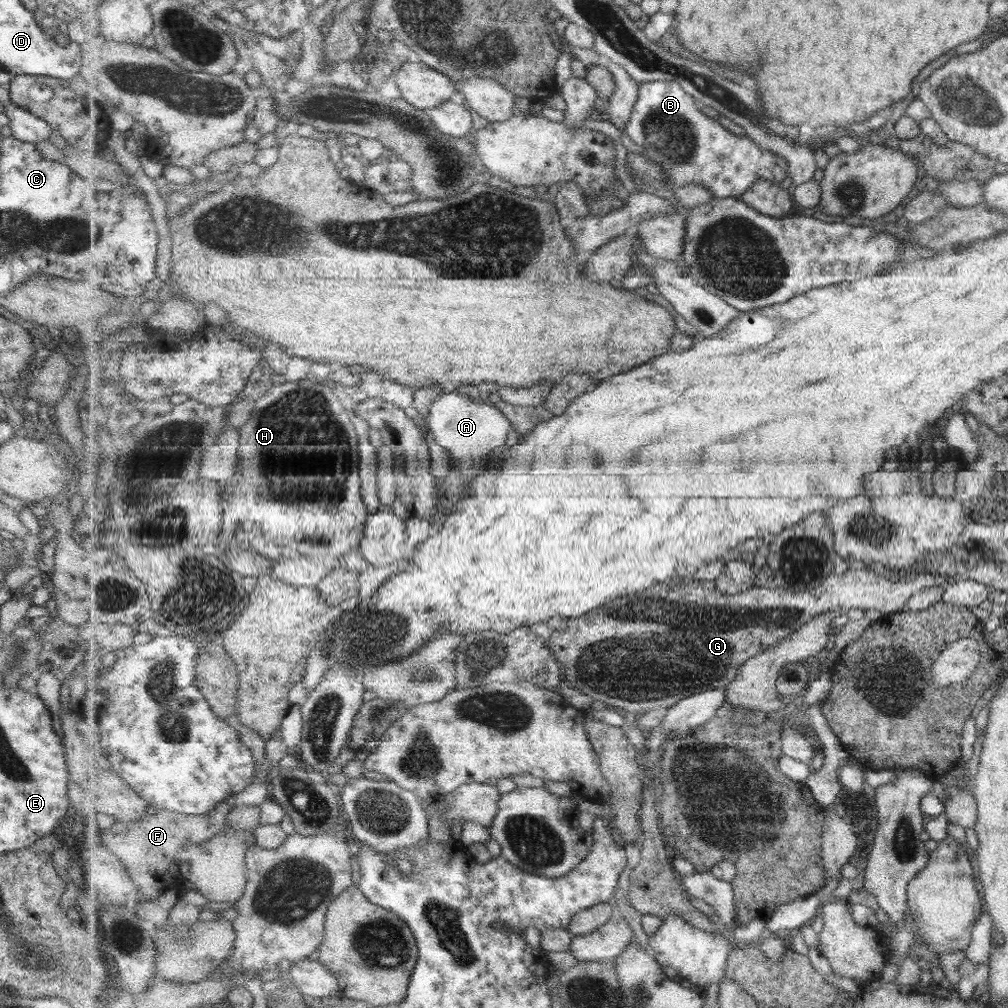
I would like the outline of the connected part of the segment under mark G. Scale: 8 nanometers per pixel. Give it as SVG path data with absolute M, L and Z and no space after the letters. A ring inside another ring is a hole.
M865 567L855 572L833 572L833 576L829 576L813 590L754 587L731 596L721 592L716 581L694 580L690 575L688 578L679 577L657 583L645 592L615 600L609 608L609 620L617 624L589 620L591 612L588 612L579 618L567 620L566 624L556 624L556 629L546 640L549 641L549 649L560 662L565 683L586 694L588 699L600 700L616 710L621 708L628 715L637 716L655 708L668 709L680 700L700 692L727 689L747 660L775 646L780 640L811 622L815 616L829 613L837 607L845 611L861 609L864 612L874 609L881 614L893 613L900 611L912 595L931 586L944 587L949 582L950 579L945 575L939 577L927 571L913 572L910 576L881 576L877 590L875 569Z

